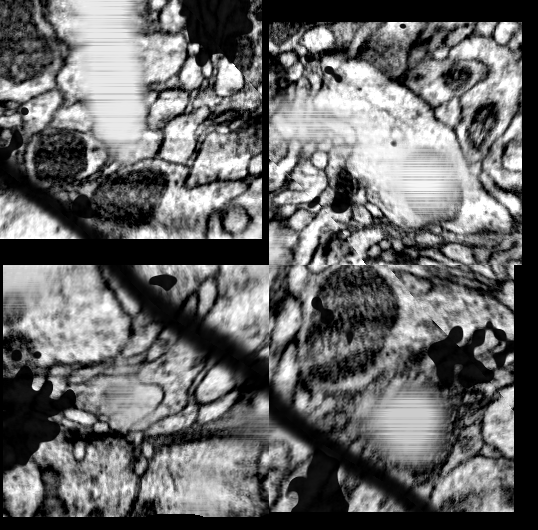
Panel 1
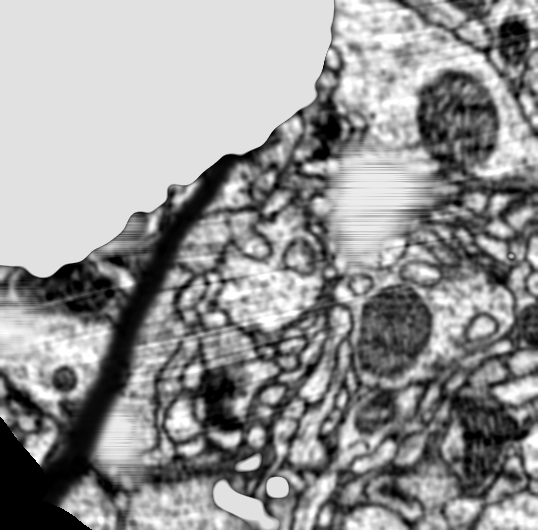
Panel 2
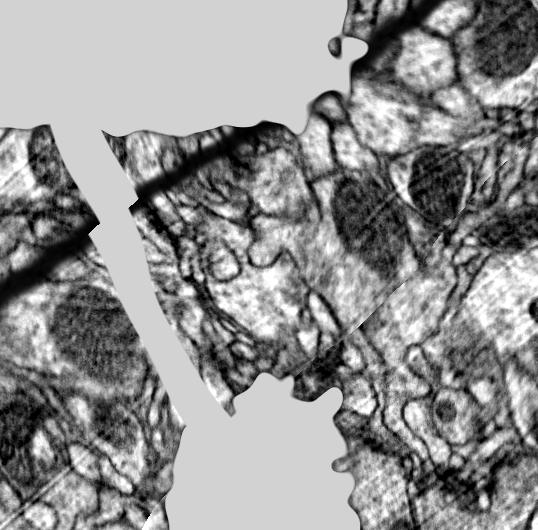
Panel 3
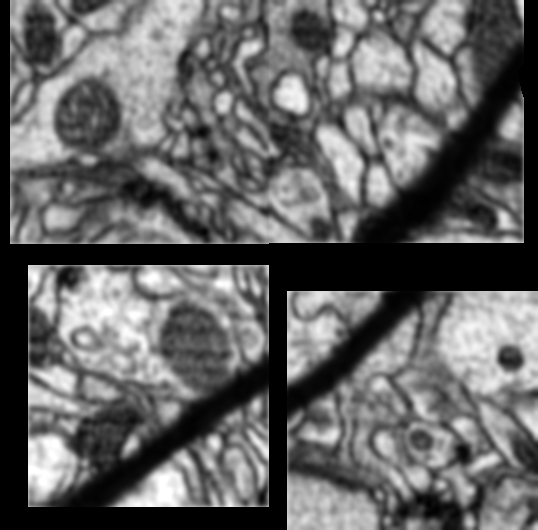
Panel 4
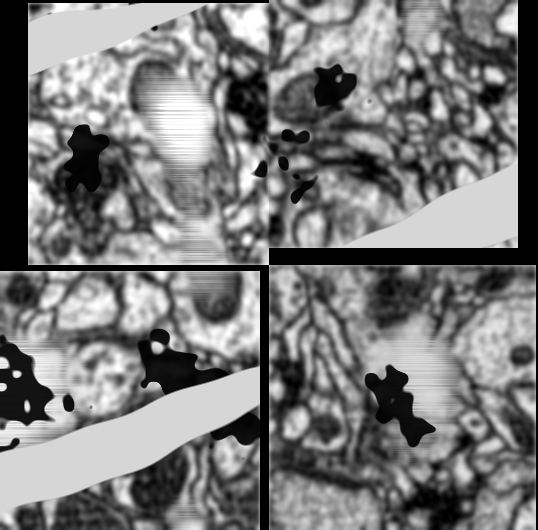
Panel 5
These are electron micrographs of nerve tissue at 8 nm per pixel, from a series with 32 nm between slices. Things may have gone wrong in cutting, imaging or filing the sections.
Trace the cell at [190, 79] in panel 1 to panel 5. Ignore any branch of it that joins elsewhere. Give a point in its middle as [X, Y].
[39, 329]

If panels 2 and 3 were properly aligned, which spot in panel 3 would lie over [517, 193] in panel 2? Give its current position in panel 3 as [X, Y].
[3, 213]

